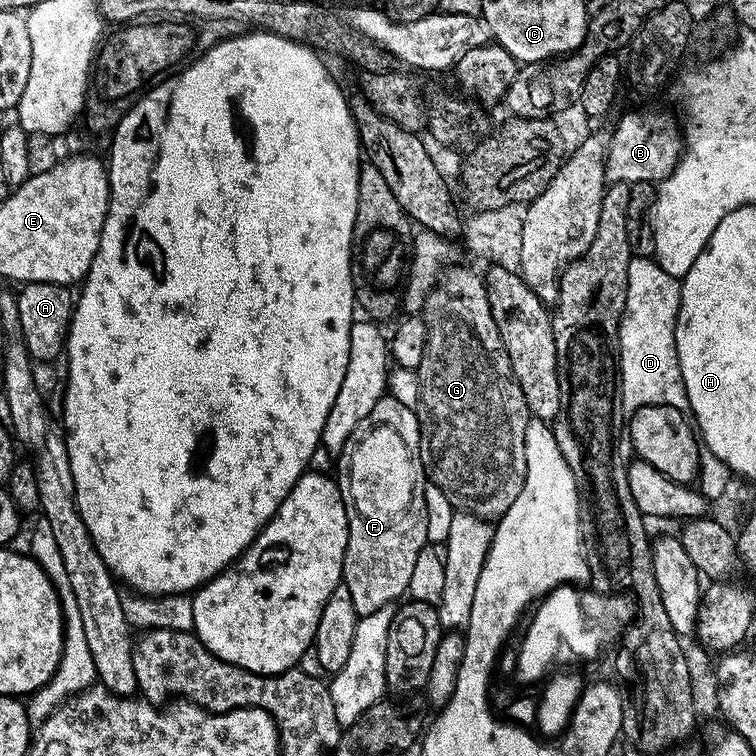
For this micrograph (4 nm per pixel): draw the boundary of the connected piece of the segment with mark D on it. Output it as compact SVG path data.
M633 256L630 266L628 267L628 285L626 286L626 306L624 313L620 319L620 383L618 385L618 404L621 409L626 410L625 413L631 414L636 409L646 406L647 404L661 404L662 406L670 406L677 408L680 412L688 412L688 399L686 398L686 390L682 382L682 370L678 366L678 350L674 342L674 330L676 329L676 319L678 318L678 306L680 305L680 280L677 277L666 274L666 270L662 270L662 266L656 264L655 259L650 256Z

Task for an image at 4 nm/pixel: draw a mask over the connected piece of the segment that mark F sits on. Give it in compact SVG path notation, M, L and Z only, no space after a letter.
M386 394L374 406L374 410L370 410L370 414L366 414L366 418L362 418L362 422L358 422L358 426L354 426L350 438L346 438L346 446L342 446L342 450L335 457L336 472L334 471L334 479L337 486L340 487L340 493L346 506L346 518L348 519L348 541L346 542L346 554L344 555L344 575L342 582L346 586L346 590L350 590L350 598L354 598L354 610L357 617L370 615L387 604L396 604L401 599L399 596L403 597L407 593L418 554L429 543L428 500L424 497L426 477L424 475L424 463L420 461L421 447L420 417L417 409L410 406L402 406L402 402L398 402L394 397Z

